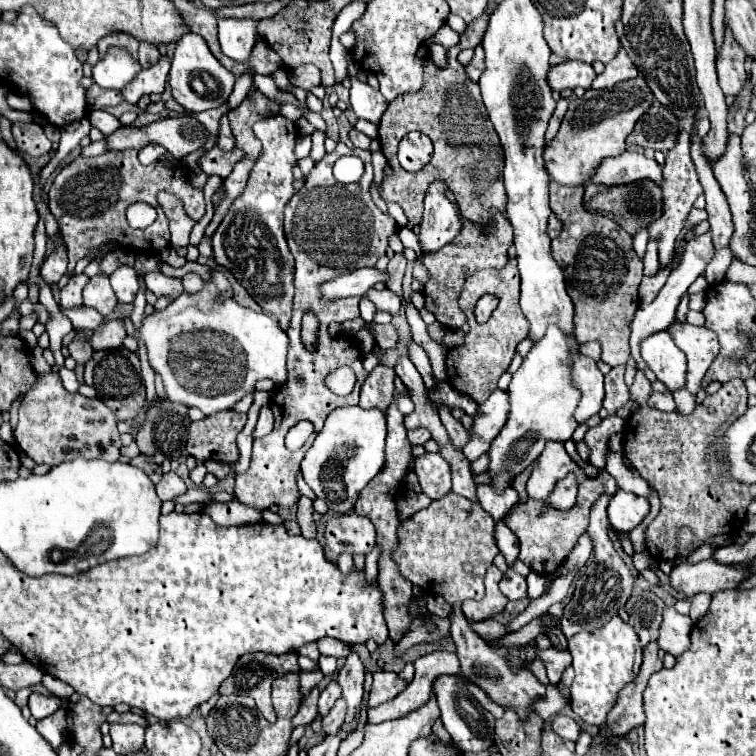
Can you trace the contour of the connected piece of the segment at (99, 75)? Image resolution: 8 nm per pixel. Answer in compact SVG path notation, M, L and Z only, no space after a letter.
M110 49L108 55L92 69L94 81L104 89L122 89L140 71L140 63L130 57L124 49Z

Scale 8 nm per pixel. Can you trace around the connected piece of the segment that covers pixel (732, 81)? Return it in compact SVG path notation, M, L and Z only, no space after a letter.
M724 25L724 43L716 59L716 71L718 71L718 79L724 95L734 97L742 89L746 81L746 69L742 69L744 61L746 61L746 53L738 45L738 41L734 41L730 27Z

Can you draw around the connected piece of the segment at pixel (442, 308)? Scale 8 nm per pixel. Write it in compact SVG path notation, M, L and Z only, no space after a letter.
M498 213L494 217L494 227L490 227L486 231L478 229L474 223L464 219L464 229L460 229L460 233L454 237L452 243L444 245L442 249L438 249L432 255L422 257L426 269L432 273L432 279L424 285L426 309L432 311L444 327L460 329L466 323L466 315L458 307L458 297L460 297L460 289L462 289L466 277L470 277L478 269L488 269L488 267L502 269L508 261L506 251L510 245L512 245L512 225L508 223L508 219L502 213Z

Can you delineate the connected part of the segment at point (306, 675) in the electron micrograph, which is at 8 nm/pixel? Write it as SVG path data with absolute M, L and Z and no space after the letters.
M320 669L314 671L301 671L300 673L300 693L302 699L306 699L310 694L311 689L314 685L317 685L324 675Z

